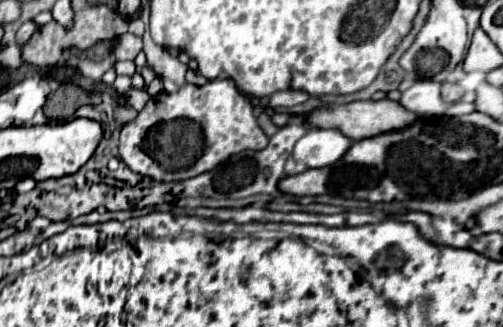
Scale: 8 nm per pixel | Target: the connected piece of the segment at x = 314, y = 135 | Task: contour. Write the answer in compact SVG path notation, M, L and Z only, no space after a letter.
M307 130L305 136L293 148L295 162L303 162L307 168L321 168L337 162L343 150L351 146L349 138L343 138L339 130Z

